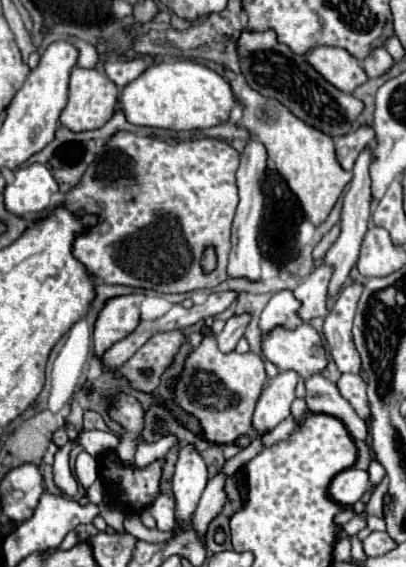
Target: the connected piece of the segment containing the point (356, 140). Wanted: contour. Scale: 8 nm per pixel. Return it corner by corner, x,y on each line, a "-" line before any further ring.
362,126
342,138
336,140
336,158
338,158
338,164
344,168
344,170
352,170
358,154
374,144
374,130
370,126

